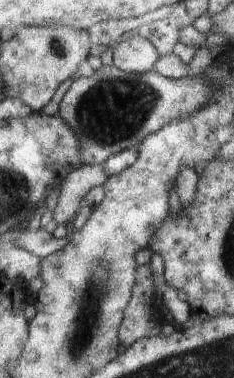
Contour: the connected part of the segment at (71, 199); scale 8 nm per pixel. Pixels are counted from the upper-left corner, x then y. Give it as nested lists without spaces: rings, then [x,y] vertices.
[[[81,165],[61,182],[56,208],[52,211],[51,228],[66,225],[75,218],[85,202],[85,195],[93,187],[101,187],[107,179],[104,166]]]

